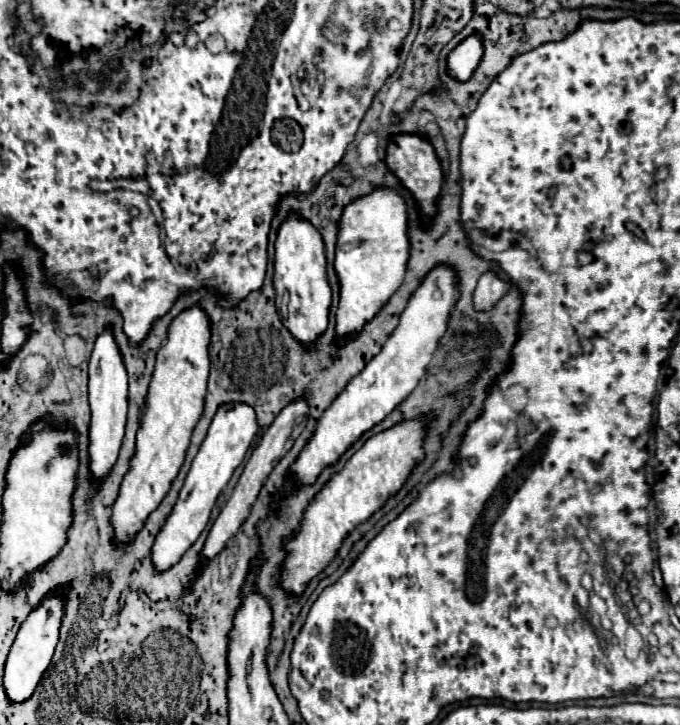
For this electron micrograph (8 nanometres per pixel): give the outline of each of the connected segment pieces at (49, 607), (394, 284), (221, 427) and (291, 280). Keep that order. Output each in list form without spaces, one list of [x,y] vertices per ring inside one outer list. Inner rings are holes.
[[[61,591],[47,595],[41,605],[37,609],[31,611],[31,615],[23,621],[17,639],[9,651],[7,663],[5,663],[5,675],[3,675],[3,685],[5,685],[5,693],[13,703],[21,703],[27,701],[35,687],[39,685],[45,669],[51,663],[57,639],[59,639],[59,627],[61,627],[61,617],[63,617],[63,605],[65,605],[65,597]]]
[[[377,187],[345,205],[341,221],[337,223],[333,263],[339,279],[339,305],[335,319],[337,345],[343,345],[347,339],[361,333],[365,323],[369,323],[381,311],[381,307],[387,305],[389,297],[399,289],[405,277],[407,259],[407,203],[397,191],[389,187]]]
[[[237,403],[237,405],[221,405],[217,409],[211,425],[209,425],[207,437],[203,439],[201,449],[199,449],[197,457],[193,459],[193,465],[187,473],[185,485],[181,487],[179,499],[173,505],[169,517],[165,519],[161,531],[157,533],[155,543],[151,547],[151,563],[157,573],[171,569],[183,557],[183,553],[197,541],[201,531],[207,527],[211,509],[213,509],[217,497],[225,489],[233,471],[241,465],[247,449],[251,447],[251,443],[257,437],[257,431],[259,431],[257,415],[253,413],[251,405]]]
[[[291,211],[289,217],[279,225],[275,239],[275,261],[273,261],[273,285],[277,295],[277,307],[281,323],[299,339],[301,343],[313,343],[329,323],[329,305],[331,305],[331,287],[327,281],[327,261],[321,233],[313,229],[299,213]],[[281,295],[289,295],[287,307],[281,307]]]

